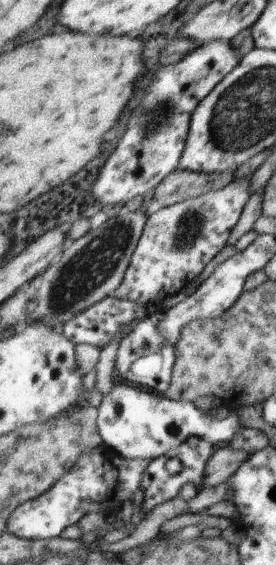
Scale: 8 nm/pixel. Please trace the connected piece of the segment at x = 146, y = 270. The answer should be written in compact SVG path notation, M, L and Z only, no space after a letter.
M237 177L224 189L163 207L153 213L148 218L126 277L113 296L141 303L150 309L160 308L166 298L179 294L195 278L199 278L206 266L228 245L227 231L237 218L242 217L251 197L251 177Z

